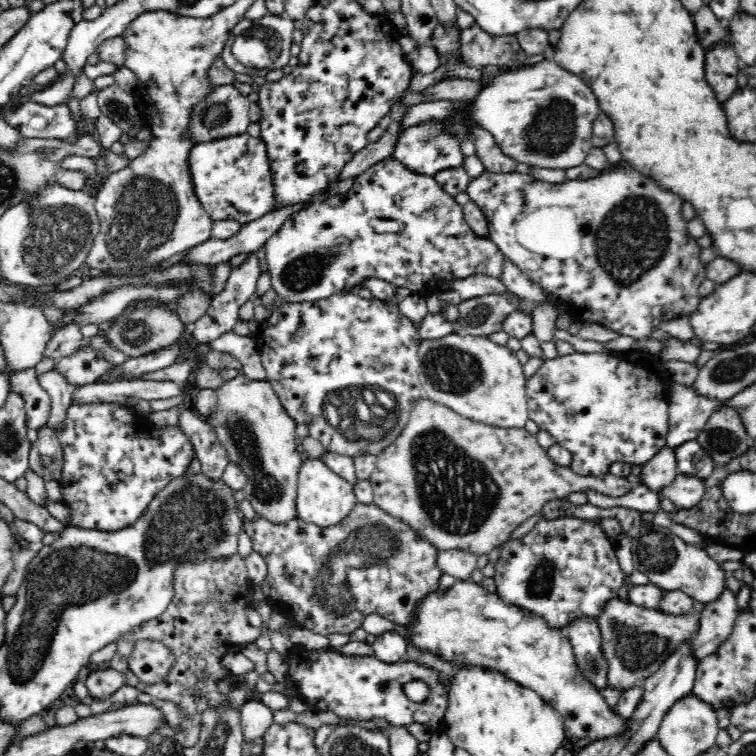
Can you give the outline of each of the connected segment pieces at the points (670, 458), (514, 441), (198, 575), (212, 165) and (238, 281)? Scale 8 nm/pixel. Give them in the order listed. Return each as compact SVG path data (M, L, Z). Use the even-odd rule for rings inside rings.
M663 447L641 468L639 480L654 492L663 491L678 474L674 450Z
M426 396L418 399L413 405L405 428L399 432L398 438L392 442L392 445L380 453L377 458L374 472L370 475L369 481L373 488L373 501L378 507L382 508L382 511L408 524L414 532L424 537L426 541L430 541L438 550L470 549L470 551L476 553L478 556L480 554L489 553L495 546L502 546L502 544L510 540L510 533L512 533L517 526L526 522L530 517L538 514L540 510L542 510L542 506L549 500L554 500L555 498L562 499L563 496L570 494L570 492L588 492L588 490L614 498L625 495L634 487L625 477L618 477L612 475L610 472L598 476L582 476L572 472L569 467L554 465L554 463L550 461L546 450L538 445L536 436L526 432L526 430L494 428L490 427L490 425L466 419L465 417L459 416L450 408L433 402L433 400L428 399Z
M237 552L230 558L206 560L202 564L178 564L174 574L174 597L166 610L158 618L140 623L132 632L115 640L117 651L110 667L124 672L126 684L142 689L154 698L173 700L189 712L191 717L180 724L187 729L173 737L184 747L197 741L200 713L225 701L232 676L221 671L222 658L239 652L262 634L262 626L256 627L247 621L246 611L255 600L250 593L252 585L245 561ZM142 640L163 644L174 657L165 679L156 686L148 686L130 669L132 650L136 648L136 642Z
M244 133L196 143L190 152L188 163L190 163L196 196L213 221L235 220L243 225L273 210L272 177L270 177L269 160L261 137L254 138Z
M250 251L246 254L245 259L240 264L237 264L228 275L223 289L212 296L204 314L192 323L194 343L208 345L211 340L218 338L220 334L232 331L232 326L239 321L238 310L240 310L240 306L251 300L256 292L256 280L258 280L259 273L260 263L258 262L258 257L255 252Z

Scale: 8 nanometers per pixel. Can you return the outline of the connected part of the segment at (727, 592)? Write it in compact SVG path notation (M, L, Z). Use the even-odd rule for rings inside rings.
M727 586L718 599L703 603L697 632L692 638L692 651L697 661L714 652L726 640L739 610L735 593Z

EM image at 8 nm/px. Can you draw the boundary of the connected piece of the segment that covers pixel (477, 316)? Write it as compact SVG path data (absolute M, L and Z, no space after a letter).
M485 294L469 298L456 305L458 317L453 321L453 333L464 336L488 337L503 330L502 321L506 315L517 311L514 301L508 295Z

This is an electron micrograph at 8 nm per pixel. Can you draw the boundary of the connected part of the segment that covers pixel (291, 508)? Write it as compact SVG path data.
M239 375L226 381L217 394L219 408L208 424L218 433L230 461L236 462L246 473L247 483L241 488L243 496L258 517L274 525L286 525L295 520L298 475L303 464L294 433L296 422L288 417L267 380L250 381Z

